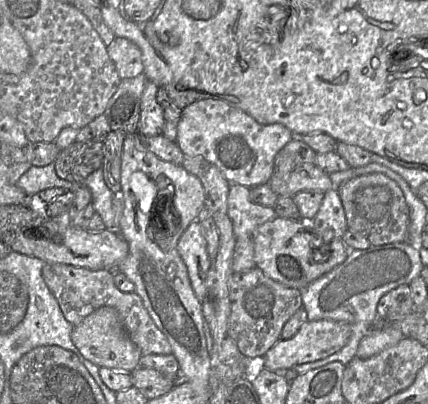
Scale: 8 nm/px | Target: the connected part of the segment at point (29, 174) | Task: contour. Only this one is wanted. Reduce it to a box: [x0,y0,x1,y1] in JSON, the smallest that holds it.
[16,161,78,204]

